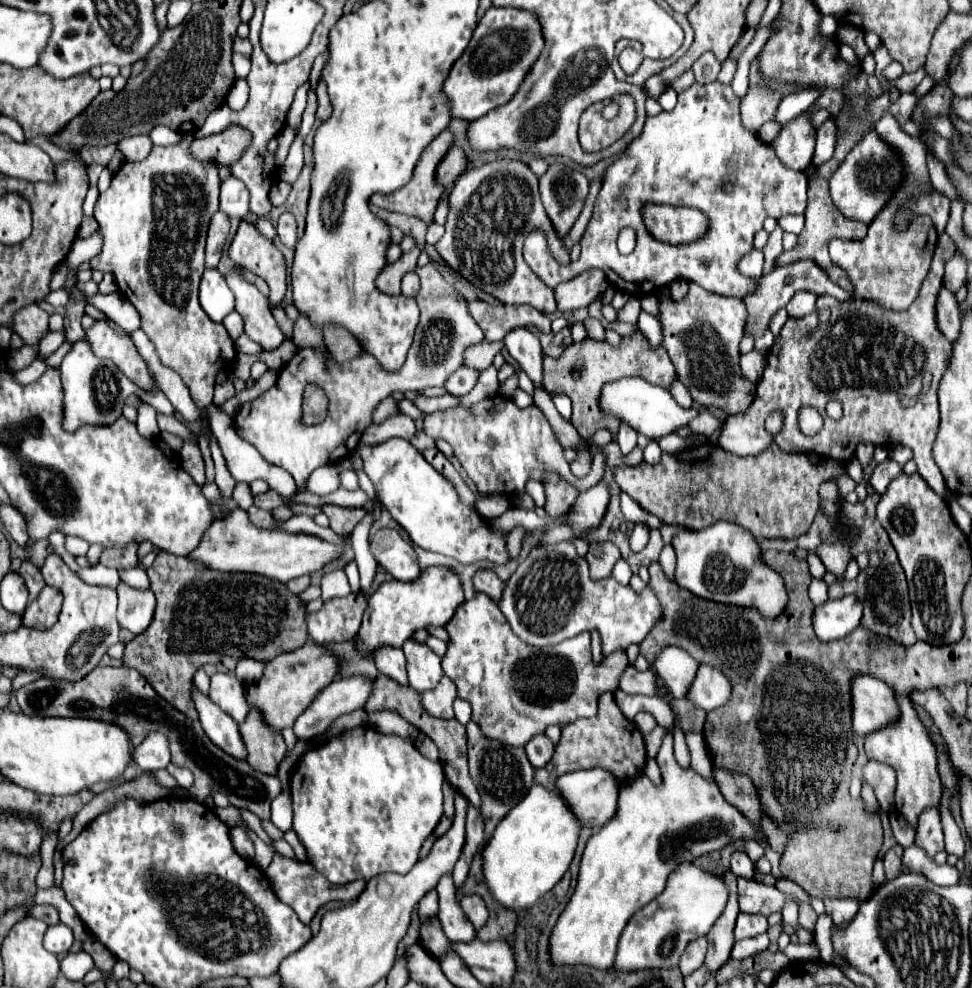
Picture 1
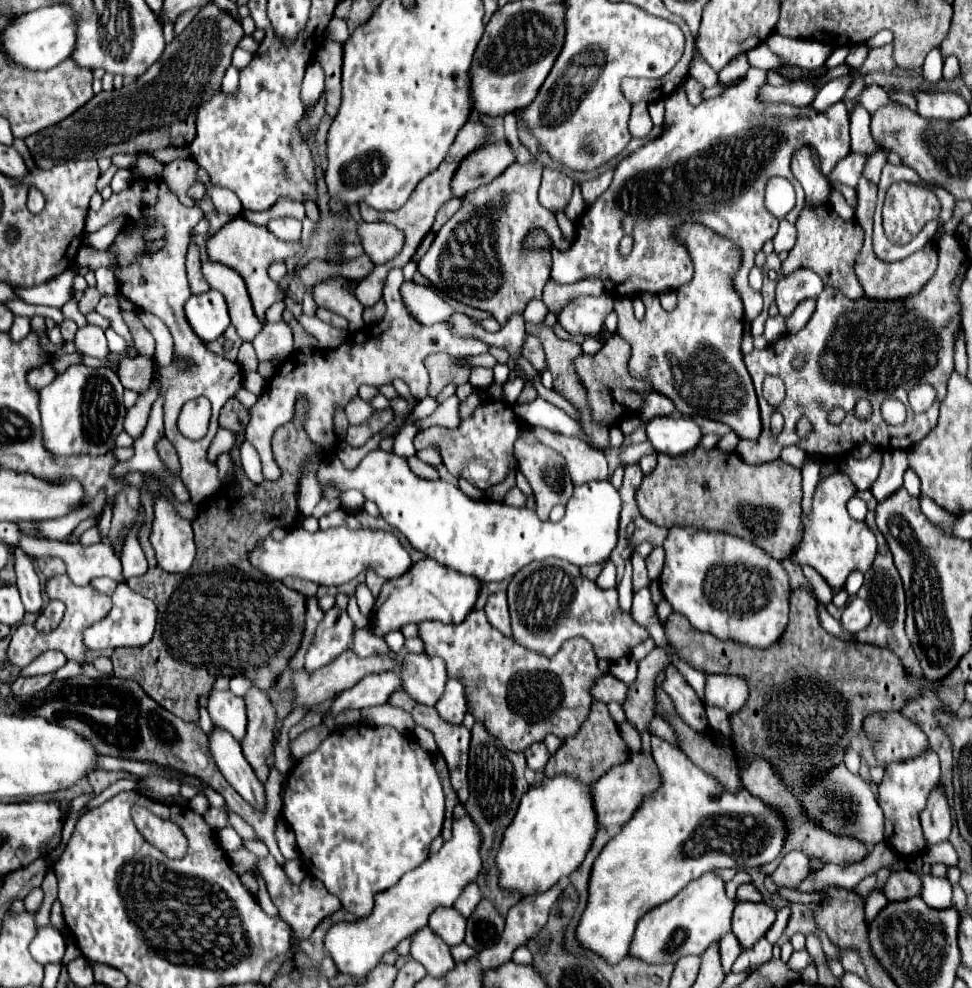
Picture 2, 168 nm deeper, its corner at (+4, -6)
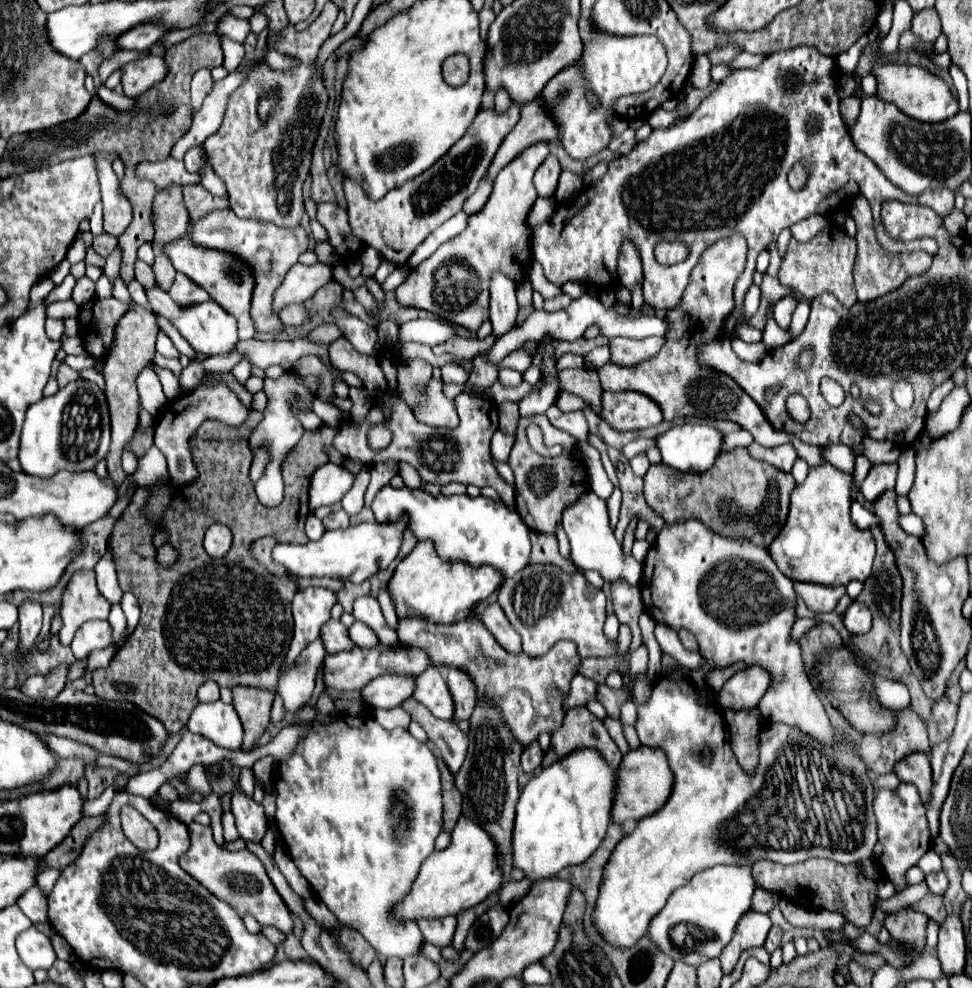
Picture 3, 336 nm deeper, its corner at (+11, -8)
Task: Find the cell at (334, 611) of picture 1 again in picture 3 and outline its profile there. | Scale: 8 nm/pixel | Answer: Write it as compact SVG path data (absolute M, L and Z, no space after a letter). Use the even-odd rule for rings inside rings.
M317 638L299 654L293 668L289 668L287 674L279 678L277 692L281 694L287 712L297 712L311 698L315 688L315 676L323 658L325 646L321 638Z

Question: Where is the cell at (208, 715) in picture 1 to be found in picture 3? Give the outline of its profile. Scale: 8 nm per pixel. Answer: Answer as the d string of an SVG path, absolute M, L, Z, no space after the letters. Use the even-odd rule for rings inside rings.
M235 784L235 788L233 788L231 812L235 816L239 836L243 840L261 842L261 838L267 830L267 818L263 812L263 804L257 804L251 796L247 796L239 784Z

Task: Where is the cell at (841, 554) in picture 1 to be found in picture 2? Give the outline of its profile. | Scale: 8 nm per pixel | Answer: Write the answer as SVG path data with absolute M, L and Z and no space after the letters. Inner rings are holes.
M832 472L822 478L812 496L812 510L802 514L804 536L792 552L792 562L798 566L812 566L834 590L846 584L850 572L868 572L876 558L876 536L872 530L854 518L846 510L846 502L856 494L856 486L844 472Z

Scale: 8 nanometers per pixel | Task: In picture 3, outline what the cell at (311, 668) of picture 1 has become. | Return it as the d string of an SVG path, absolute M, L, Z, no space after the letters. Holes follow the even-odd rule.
M375 646L375 648L353 648L351 652L329 654L323 662L323 684L325 688L333 688L339 692L347 690L361 690L361 686L369 684L373 678L383 674L421 674L429 666L429 658L421 650L407 650L405 646L389 648L389 646Z

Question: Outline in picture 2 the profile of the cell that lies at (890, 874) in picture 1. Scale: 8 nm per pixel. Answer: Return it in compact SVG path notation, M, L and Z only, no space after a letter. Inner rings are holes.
M910 870L892 872L888 882L886 882L884 894L886 894L888 902L890 900L908 900L908 896L920 896L922 894L922 882Z

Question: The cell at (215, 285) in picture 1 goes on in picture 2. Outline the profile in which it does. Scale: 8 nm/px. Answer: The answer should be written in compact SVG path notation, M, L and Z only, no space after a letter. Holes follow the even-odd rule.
M216 290L190 296L190 300L184 304L184 316L192 332L196 332L196 336L200 336L204 342L214 342L230 326L224 296Z

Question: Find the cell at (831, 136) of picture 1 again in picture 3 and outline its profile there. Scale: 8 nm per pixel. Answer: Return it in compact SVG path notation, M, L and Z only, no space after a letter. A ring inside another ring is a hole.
M809 46L769 54L759 68L735 70L729 78L725 78L687 120L677 122L665 130L655 130L647 140L637 142L629 154L609 164L609 170L601 182L597 182L593 188L581 190L581 194L571 204L557 206L553 216L533 232L533 258L543 266L547 280L557 286L569 280L579 280L593 284L595 288L607 288L617 280L617 256L621 252L623 242L629 240L635 244L643 262L645 302L655 308L667 310L679 302L679 296L687 286L689 272L697 264L701 250L705 250L719 238L727 238L739 232L745 236L749 246L747 268L734 287L735 311L741 312L745 292L753 282L753 270L759 252L767 250L769 244L777 240L783 228L815 212L825 212L827 196L841 194L863 194L869 200L877 240L887 254L901 254L913 250L925 250L929 254L935 254L937 242L932 238L924 238L919 242L899 242L889 238L879 220L881 202L893 198L899 202L927 204L941 216L947 216L953 210L953 192L929 190L919 196L909 196L901 188L893 186L893 182L889 182L885 174L877 170L877 166L873 166L873 162L869 162L869 158L865 158L853 146L849 130L839 116L839 98L835 92L837 82L831 74L835 70L833 66L835 62L831 58ZM811 118L817 120L815 132L807 130L807 122ZM795 162L805 164L809 170L807 186L801 190L793 190L787 184L787 172ZM659 242L683 242L689 254L679 264L663 266L653 254Z

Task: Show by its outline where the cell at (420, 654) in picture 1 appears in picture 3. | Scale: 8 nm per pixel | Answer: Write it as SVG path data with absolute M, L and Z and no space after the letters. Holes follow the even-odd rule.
M429 668L415 676L413 698L429 708L437 718L453 718L453 700L445 682L445 674L439 668Z

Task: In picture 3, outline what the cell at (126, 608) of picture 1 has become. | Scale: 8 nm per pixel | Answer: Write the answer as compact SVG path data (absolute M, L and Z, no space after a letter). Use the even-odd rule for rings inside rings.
M89 620L85 622L77 632L71 642L71 650L75 658L83 660L87 658L93 650L103 650L113 646L113 628L109 620Z

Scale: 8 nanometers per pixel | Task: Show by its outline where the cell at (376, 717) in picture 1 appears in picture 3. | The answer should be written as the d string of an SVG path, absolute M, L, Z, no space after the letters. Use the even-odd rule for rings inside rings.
M397 706L393 710L375 710L373 720L379 722L385 730L393 730L393 728L407 728L411 722L411 716Z

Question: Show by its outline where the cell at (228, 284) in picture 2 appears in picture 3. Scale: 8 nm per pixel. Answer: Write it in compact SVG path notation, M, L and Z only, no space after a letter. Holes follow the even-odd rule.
M187 238L171 242L165 248L165 252L171 258L171 262L173 262L177 272L183 272L195 284L205 288L209 292L209 296L219 306L223 306L231 316L237 318L239 340L251 340L255 336L255 328L253 328L253 322L249 318L249 304L251 304L251 292L253 292L253 276L251 276L249 266L243 260L239 260L233 254L225 254L225 252L217 252L217 250L207 250L207 248L195 246Z

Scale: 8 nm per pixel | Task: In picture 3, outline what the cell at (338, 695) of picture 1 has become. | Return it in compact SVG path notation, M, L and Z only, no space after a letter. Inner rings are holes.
M385 674L361 688L361 700L373 708L395 708L413 694L413 676Z

